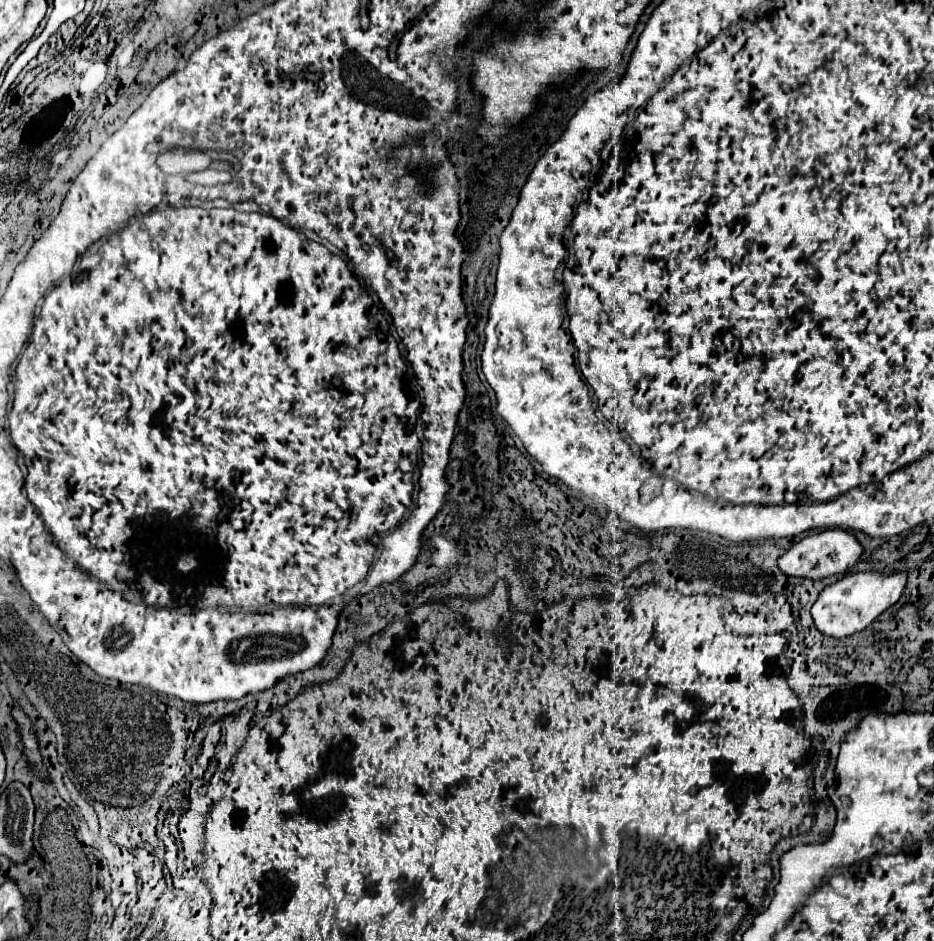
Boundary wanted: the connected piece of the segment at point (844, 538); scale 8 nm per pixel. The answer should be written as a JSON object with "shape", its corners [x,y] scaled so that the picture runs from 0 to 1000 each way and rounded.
{"shape":[[[885,562],[881,566],[870,566],[853,577],[849,577],[832,596],[836,609],[845,613],[864,613],[864,615],[883,615],[890,611],[905,611],[922,592],[924,581],[920,575],[903,562]]]}

